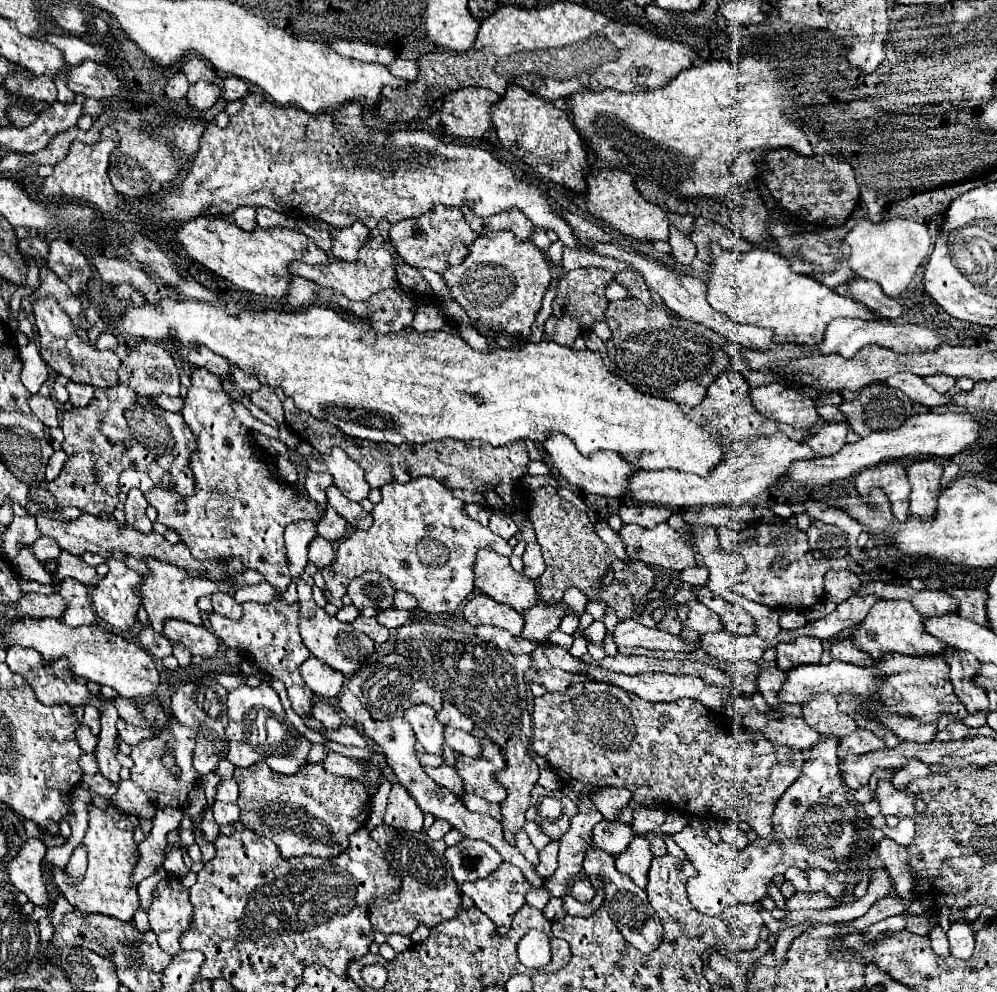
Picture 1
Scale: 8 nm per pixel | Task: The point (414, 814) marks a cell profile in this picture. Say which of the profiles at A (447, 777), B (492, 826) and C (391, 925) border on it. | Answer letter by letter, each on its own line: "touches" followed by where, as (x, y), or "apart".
A: apart
B: touches (411, 796)
C: touches (401, 829)

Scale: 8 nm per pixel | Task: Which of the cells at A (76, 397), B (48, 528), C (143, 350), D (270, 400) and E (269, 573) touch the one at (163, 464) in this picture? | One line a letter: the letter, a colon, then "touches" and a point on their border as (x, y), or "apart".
A: touches (88, 402)
B: touches (92, 514)
C: touches (135, 391)
D: apart
E: touches (188, 464)

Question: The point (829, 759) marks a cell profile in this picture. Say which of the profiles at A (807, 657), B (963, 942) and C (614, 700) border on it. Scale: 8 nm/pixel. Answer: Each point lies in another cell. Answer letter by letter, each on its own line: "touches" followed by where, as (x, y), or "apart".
A: apart
B: apart
C: touches (779, 799)

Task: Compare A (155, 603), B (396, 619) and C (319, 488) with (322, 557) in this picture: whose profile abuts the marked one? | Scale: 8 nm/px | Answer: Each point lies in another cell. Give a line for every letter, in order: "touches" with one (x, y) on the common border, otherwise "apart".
A: apart
B: apart
C: apart

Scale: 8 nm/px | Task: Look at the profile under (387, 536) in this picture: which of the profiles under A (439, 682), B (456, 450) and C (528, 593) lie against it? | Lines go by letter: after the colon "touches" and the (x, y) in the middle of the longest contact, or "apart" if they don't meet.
A: touches (435, 613)
B: touches (430, 477)
C: touches (476, 558)

